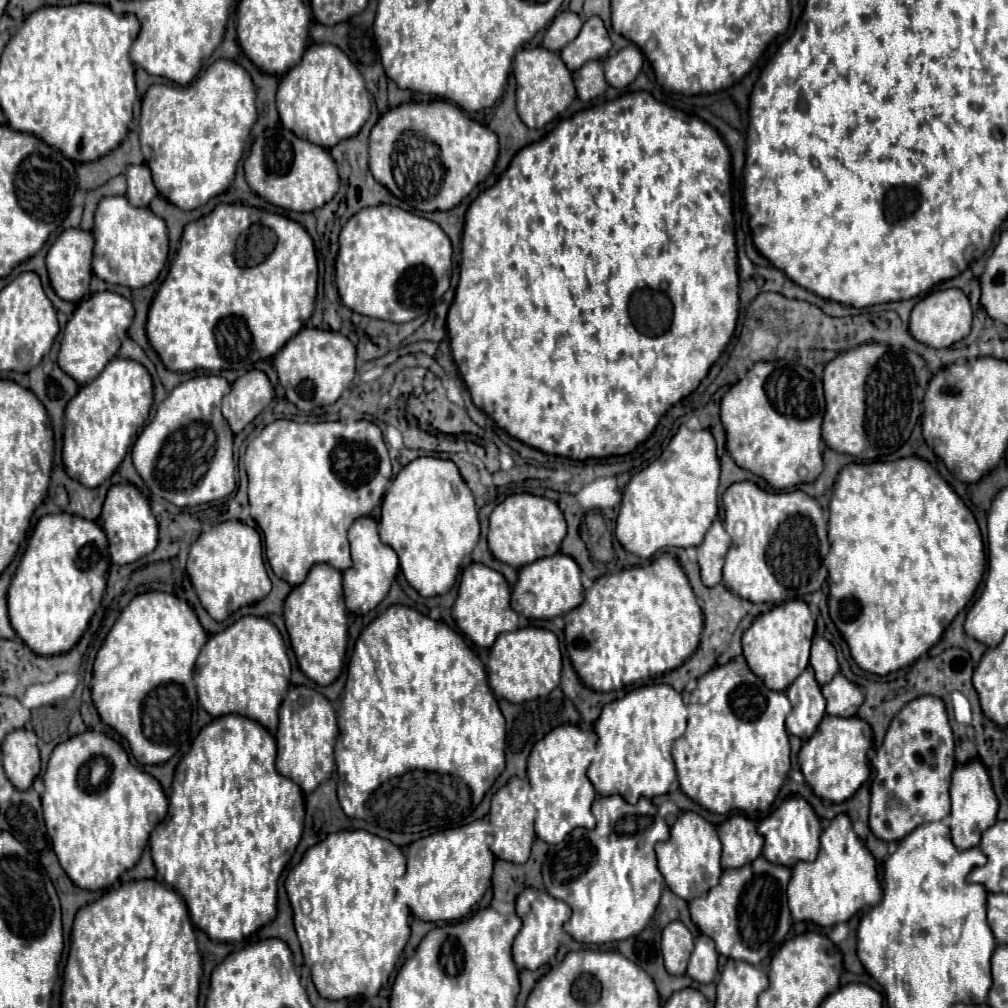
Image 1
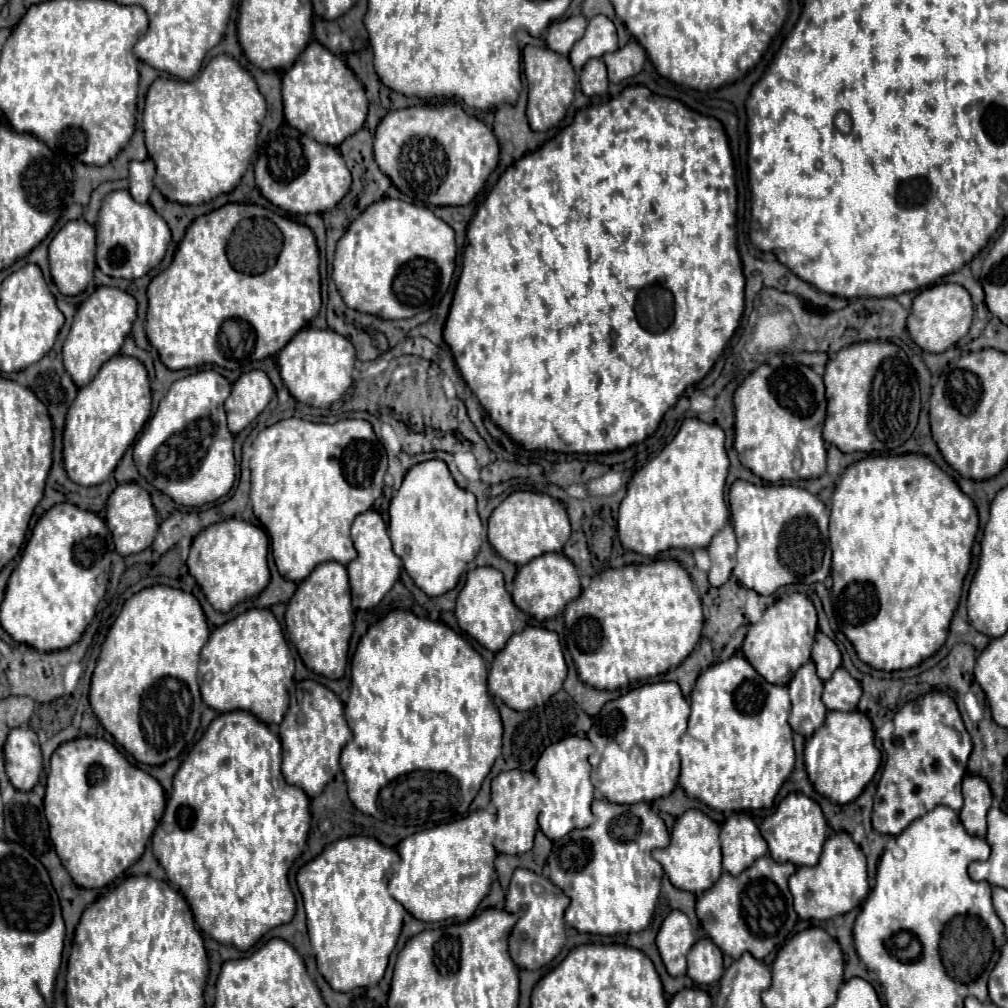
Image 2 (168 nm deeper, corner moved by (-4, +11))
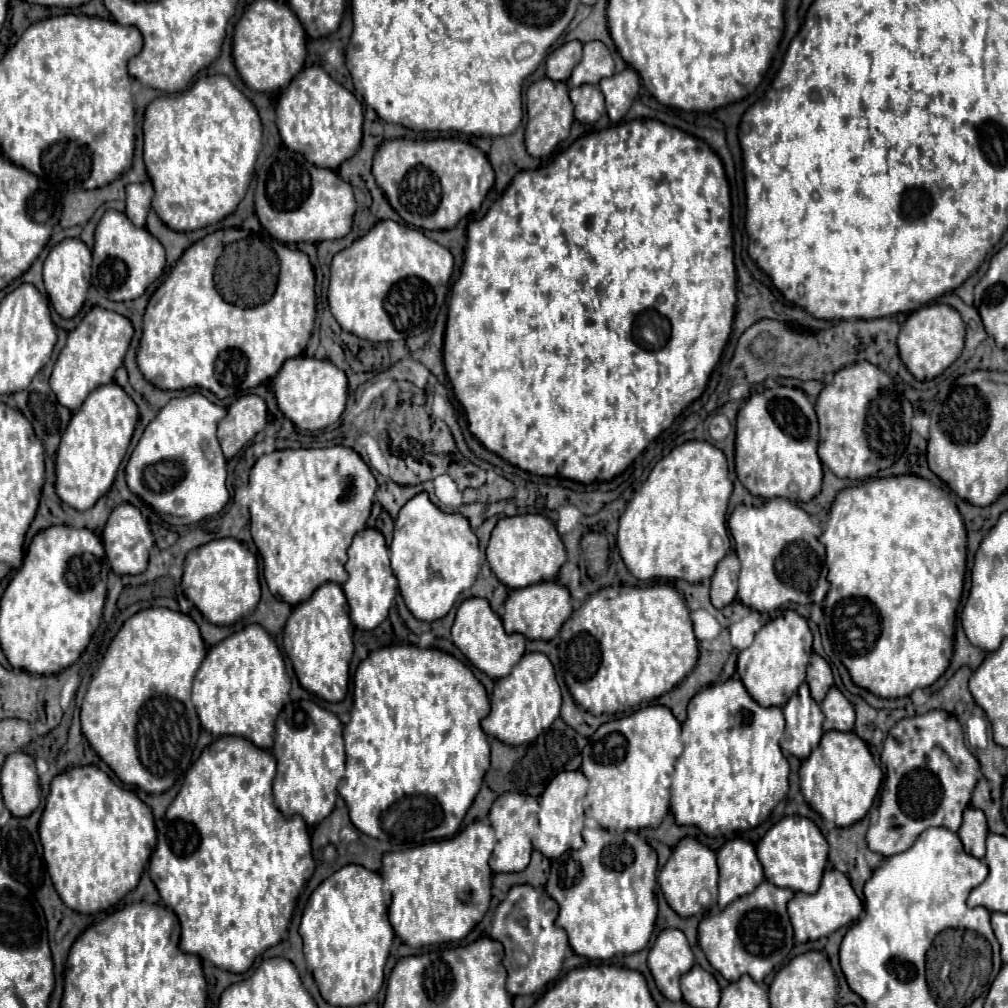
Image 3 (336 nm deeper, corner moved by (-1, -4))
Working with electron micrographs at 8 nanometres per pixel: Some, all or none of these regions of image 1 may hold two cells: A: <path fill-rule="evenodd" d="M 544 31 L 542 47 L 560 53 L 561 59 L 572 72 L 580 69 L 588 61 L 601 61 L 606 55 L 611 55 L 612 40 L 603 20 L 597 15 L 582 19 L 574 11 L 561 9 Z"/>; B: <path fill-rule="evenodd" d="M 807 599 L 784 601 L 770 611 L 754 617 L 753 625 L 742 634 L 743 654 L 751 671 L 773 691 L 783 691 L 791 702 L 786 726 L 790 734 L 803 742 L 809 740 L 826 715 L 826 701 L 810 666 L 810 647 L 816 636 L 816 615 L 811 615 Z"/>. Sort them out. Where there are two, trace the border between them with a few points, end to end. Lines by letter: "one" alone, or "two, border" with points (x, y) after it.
A: two, border (584, 19), (576, 36), (560, 52)
B: two, border (809, 666), (795, 679), (784, 692)

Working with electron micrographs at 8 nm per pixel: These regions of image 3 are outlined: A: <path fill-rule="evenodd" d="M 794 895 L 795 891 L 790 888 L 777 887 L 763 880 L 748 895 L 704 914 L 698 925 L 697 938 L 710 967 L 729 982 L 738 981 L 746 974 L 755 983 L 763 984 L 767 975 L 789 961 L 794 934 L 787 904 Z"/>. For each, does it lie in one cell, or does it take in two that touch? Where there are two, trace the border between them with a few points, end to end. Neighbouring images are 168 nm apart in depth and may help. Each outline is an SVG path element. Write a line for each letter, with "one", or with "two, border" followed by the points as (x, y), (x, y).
A: one

